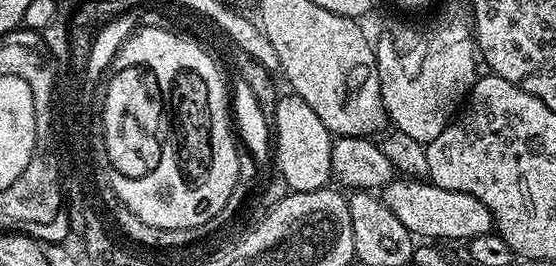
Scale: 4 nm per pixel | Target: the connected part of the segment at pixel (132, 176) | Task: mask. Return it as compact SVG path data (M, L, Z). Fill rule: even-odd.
M145 26L133 31L119 48L117 55L109 65L103 78L103 96L105 97L105 110L103 111L103 132L109 134L109 158L112 166L117 166L119 177L118 197L127 209L135 212L143 224L151 224L162 228L176 228L203 225L211 220L221 209L228 204L235 188L236 178L239 174L239 142L235 137L235 127L231 121L231 98L227 93L227 82L221 79L221 70L213 63L213 58L197 42L176 34L173 30L164 30L161 26Z

